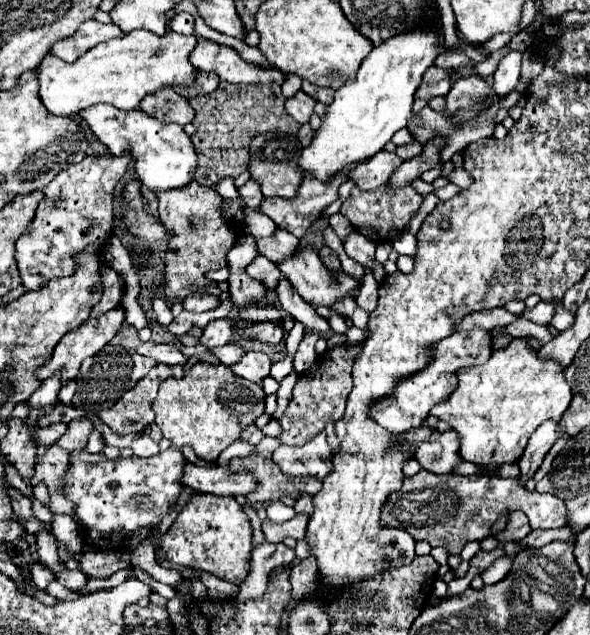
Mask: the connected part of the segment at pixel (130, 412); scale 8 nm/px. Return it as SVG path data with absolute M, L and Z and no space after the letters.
M156 364L146 378L142 378L132 390L128 390L114 408L102 410L96 416L106 422L118 434L144 432L154 422L152 402L156 398L162 380L170 378L172 370L166 364Z

